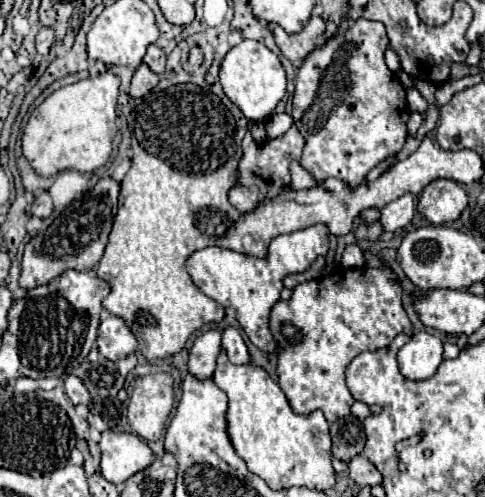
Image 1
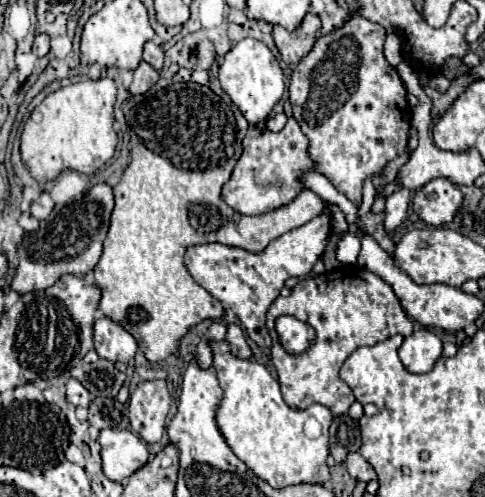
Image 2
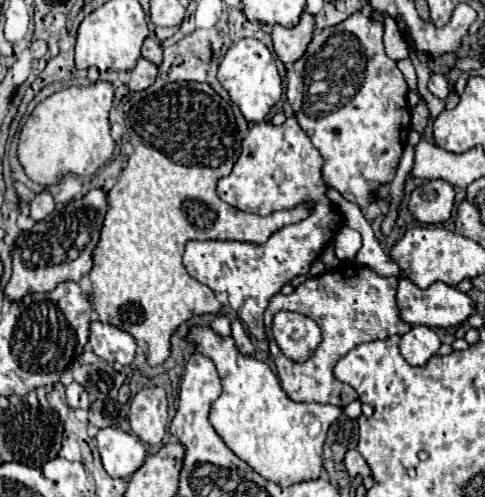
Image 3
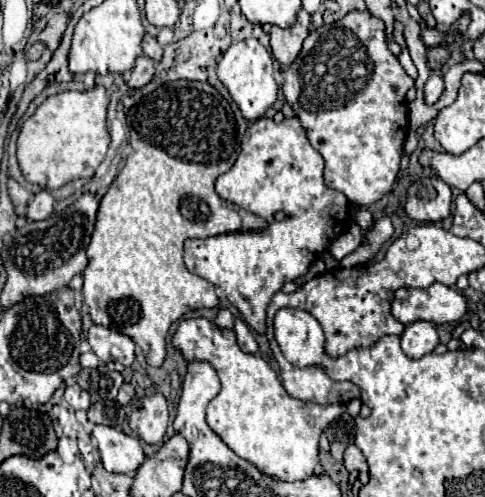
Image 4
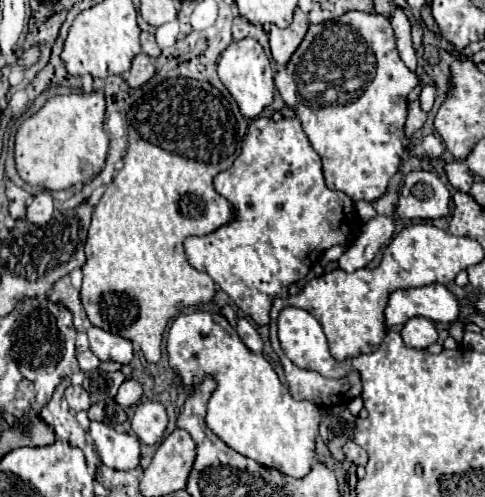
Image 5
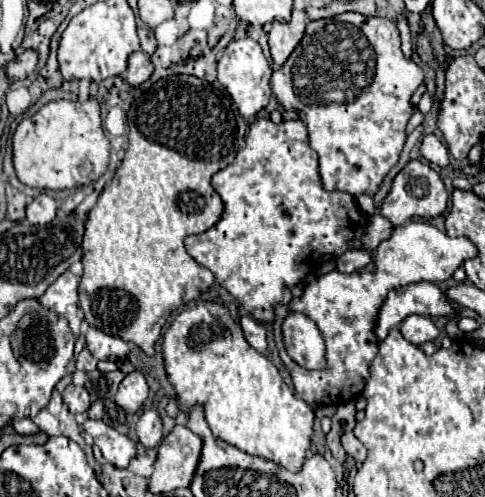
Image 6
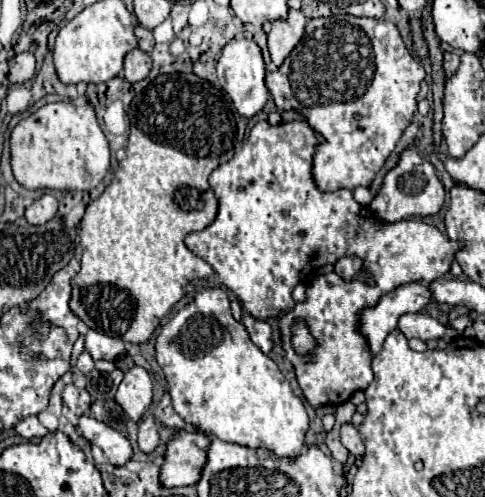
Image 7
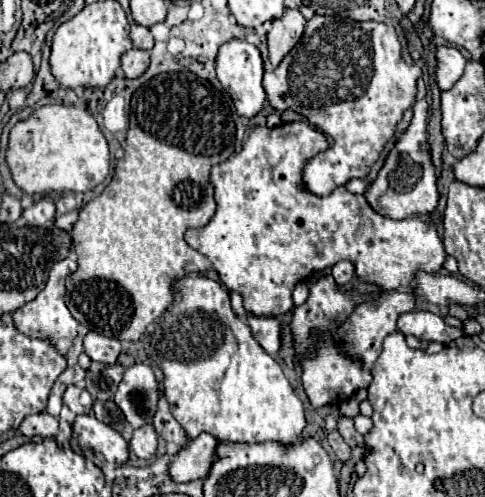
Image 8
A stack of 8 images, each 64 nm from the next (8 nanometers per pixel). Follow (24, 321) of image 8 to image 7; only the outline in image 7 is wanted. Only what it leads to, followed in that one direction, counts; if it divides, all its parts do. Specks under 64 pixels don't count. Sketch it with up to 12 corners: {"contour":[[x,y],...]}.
{"contour":[[70,264],[24,310],[64,328],[68,342],[78,338],[80,322],[68,308]]}

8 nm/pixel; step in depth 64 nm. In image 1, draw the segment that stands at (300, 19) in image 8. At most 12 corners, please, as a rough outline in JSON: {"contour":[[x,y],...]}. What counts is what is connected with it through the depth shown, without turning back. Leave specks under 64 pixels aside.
{"contour":[[312,16],[298,34],[274,26],[280,52],[298,66],[324,34]]}

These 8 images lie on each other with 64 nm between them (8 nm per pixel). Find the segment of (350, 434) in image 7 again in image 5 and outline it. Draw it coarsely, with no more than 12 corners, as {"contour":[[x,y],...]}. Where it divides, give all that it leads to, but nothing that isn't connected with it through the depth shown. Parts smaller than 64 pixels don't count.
{"contour":[[354,440],[344,444],[346,460],[364,466],[368,454]]}

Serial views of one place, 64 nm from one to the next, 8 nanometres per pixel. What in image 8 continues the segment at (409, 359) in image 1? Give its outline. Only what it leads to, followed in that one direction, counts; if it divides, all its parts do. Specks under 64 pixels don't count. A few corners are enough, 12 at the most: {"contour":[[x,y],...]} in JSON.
{"contour":[[428,310],[400,314],[398,330],[448,344],[462,336]]}

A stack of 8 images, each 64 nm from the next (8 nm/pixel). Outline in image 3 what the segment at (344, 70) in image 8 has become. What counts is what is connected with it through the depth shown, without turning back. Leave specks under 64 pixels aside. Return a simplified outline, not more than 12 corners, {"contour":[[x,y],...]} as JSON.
{"contour":[[368,12],[316,32],[286,98],[324,182],[394,180],[408,84]]}

